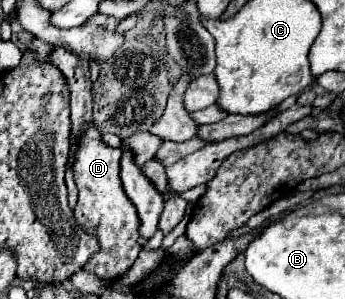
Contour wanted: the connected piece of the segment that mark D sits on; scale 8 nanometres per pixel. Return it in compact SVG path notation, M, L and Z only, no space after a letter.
M96 123L84 125L76 141L76 153L72 163L74 183L78 187L78 205L74 209L74 215L80 227L86 233L96 235L100 241L100 251L86 261L84 269L94 271L102 281L108 283L122 279L142 251L142 247L138 245L138 215L132 203L128 203L120 181L120 157L122 149L108 147L102 141L102 133L98 131Z

